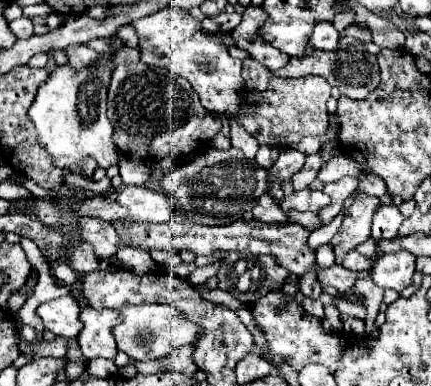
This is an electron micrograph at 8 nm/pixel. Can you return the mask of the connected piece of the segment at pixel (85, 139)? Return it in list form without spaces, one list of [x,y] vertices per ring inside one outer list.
[[[114,52],[104,54],[102,60],[84,68],[72,70],[72,66],[54,66],[48,82],[40,86],[32,106],[30,118],[36,126],[38,140],[44,144],[48,154],[54,156],[54,164],[68,168],[72,172],[82,170],[82,160],[92,156],[100,168],[110,168],[118,164],[120,152],[112,144],[112,124],[106,116],[106,92],[112,78],[112,58]]]

